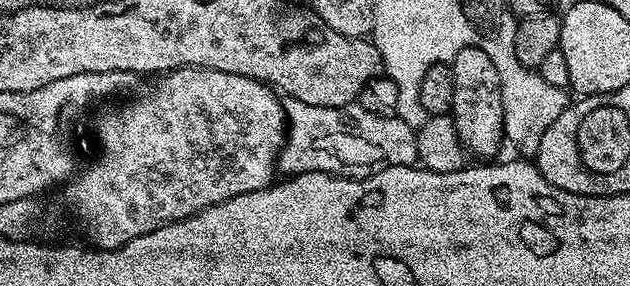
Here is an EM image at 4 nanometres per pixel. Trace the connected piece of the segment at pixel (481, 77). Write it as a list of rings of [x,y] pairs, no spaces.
[[[466,47],[454,55],[450,63],[452,78],[454,79],[454,107],[450,114],[452,122],[456,124],[456,130],[461,141],[464,142],[465,150],[472,153],[476,159],[486,159],[482,157],[492,157],[500,149],[500,141],[505,140],[504,136],[504,89],[500,86],[500,73],[490,63],[490,55],[486,51],[478,51],[478,47]]]

